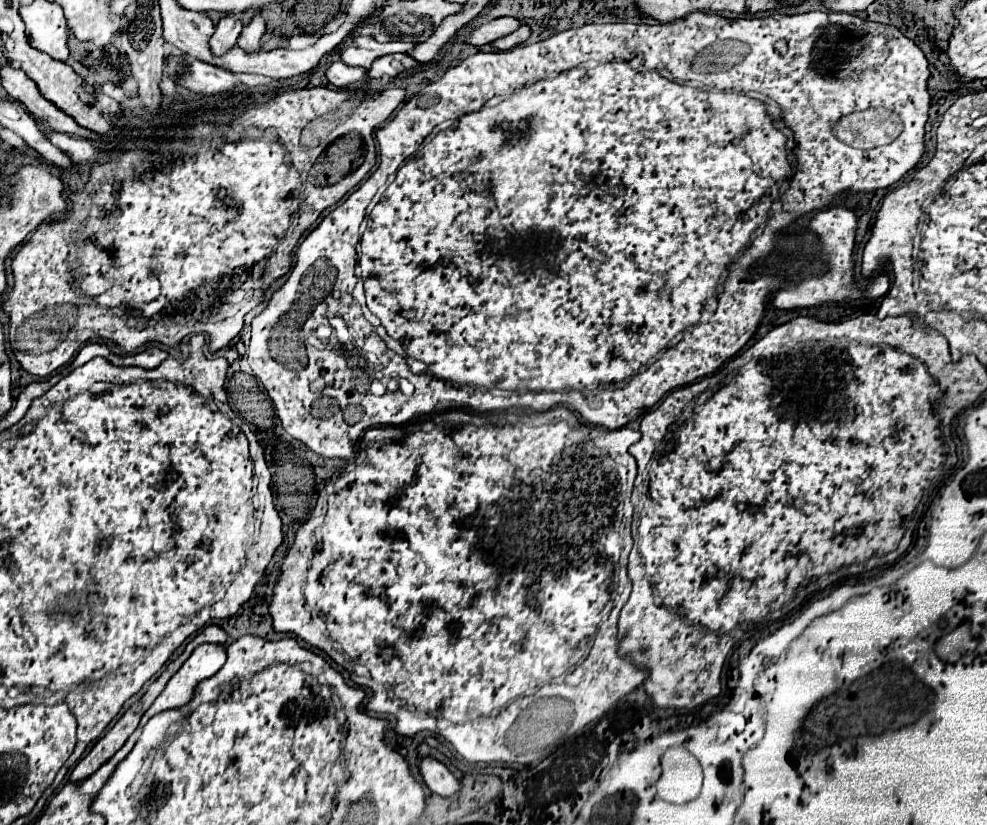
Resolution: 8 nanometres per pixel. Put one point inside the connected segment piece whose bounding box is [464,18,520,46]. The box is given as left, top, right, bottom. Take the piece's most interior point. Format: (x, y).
(490, 31)

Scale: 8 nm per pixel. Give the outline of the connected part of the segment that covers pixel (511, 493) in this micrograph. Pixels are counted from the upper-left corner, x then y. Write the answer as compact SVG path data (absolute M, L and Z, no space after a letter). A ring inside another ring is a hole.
M554 406L548 412L526 414L526 416L518 416L514 412L458 410L458 412L444 412L442 416L434 416L430 420L422 420L416 424L412 422L402 424L398 428L366 430L362 436L362 442L366 444L364 460L340 472L338 480L334 482L334 492L328 496L324 522L316 528L316 520L322 516L322 508L326 502L326 500L318 500L312 516L304 524L300 524L300 526L306 526L304 538L298 538L298 540L294 538L292 548L288 550L284 562L280 564L280 576L276 580L274 594L268 604L274 632L292 632L304 642L308 642L310 646L318 646L351 675L355 674L352 672L353 665L366 666L371 678L363 676L365 678L358 680L358 684L362 686L370 684L370 690L372 690L372 698L366 702L366 708L370 710L380 708L378 712L386 712L392 716L396 716L396 712L400 710L402 718L406 720L402 722L402 726L396 726L398 732L402 730L402 734L414 734L420 730L434 730L444 738L448 738L448 742L456 748L456 752L472 763L524 762L526 764L526 762L532 762L534 758L542 756L546 750L549 750L549 745L556 745L554 742L562 740L561 736L564 733L561 732L561 735L560 729L568 728L568 734L580 732L588 722L598 720L622 696L630 694L646 680L646 672L648 672L646 668L642 670L640 666L632 664L630 658L618 654L618 619L630 592L628 590L630 580L626 576L626 564L622 562L622 556L628 556L632 548L630 494L636 478L636 460L626 450L638 438L640 438L640 432L630 428L620 428L612 432L597 427L590 428L578 422L578 418L566 406ZM524 418L544 418L544 422L540 426L534 426ZM310 560L311 566L314 566L314 572L318 572L318 579L313 580L311 575L309 576ZM282 570L284 570L284 582L286 584L290 582L288 584L290 588L300 590L298 606L282 604ZM366 678L372 679L373 682L378 683L378 686L389 687L392 698L388 704L380 704L380 706L376 704L376 684L372 686L372 680L366 680ZM394 698L399 698L403 703L406 702L407 706L416 710L414 714L418 714L418 726L410 726L410 714L408 714L410 710L406 710L402 702ZM518 724L524 726L522 734L514 734L514 726Z

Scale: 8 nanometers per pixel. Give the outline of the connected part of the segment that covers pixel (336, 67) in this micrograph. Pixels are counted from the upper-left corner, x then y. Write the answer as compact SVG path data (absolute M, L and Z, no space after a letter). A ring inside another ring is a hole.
M336 60L326 68L326 78L330 84L334 84L338 88L348 88L350 84L364 82L366 70L358 68L358 66L348 66L342 60Z

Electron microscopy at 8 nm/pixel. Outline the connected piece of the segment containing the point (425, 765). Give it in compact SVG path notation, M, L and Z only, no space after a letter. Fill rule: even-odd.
M422 758L420 764L418 764L418 770L422 774L422 780L424 784L434 792L434 794L440 794L440 796L452 796L460 784L458 780L448 772L448 768L434 760L434 758Z

